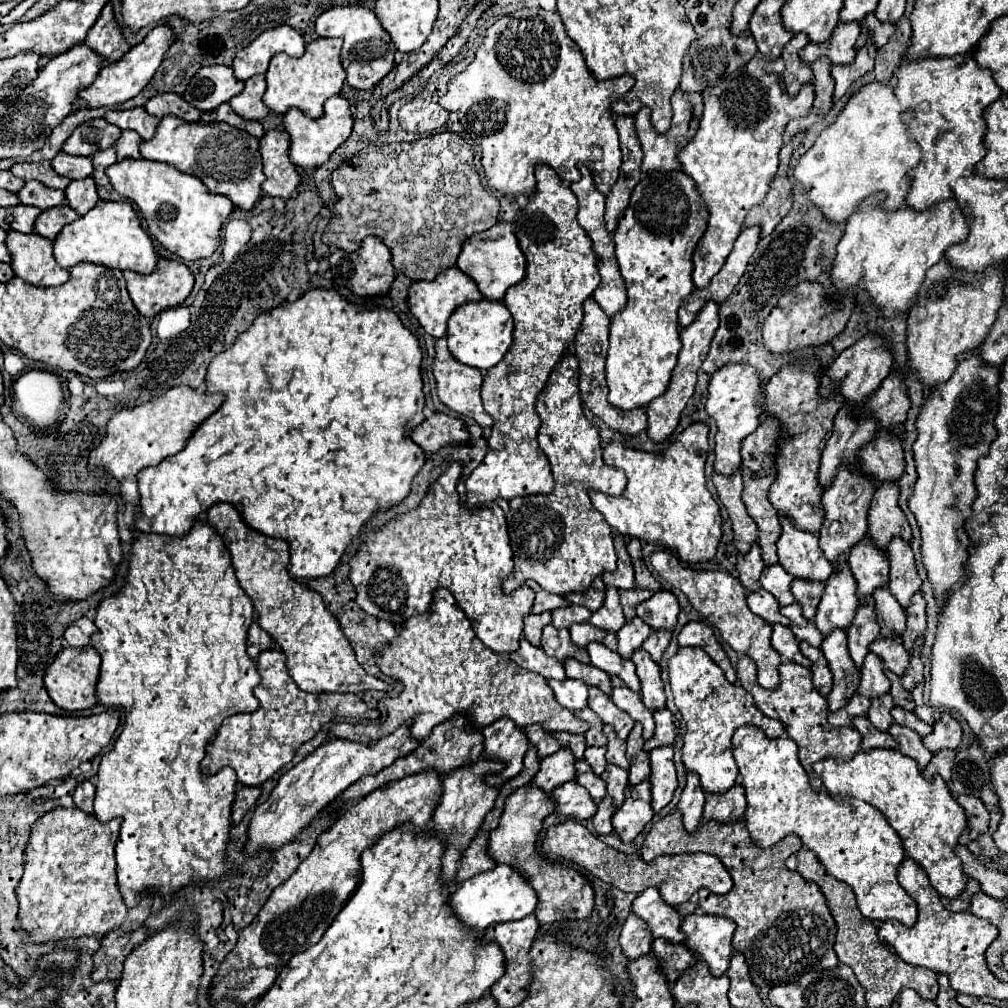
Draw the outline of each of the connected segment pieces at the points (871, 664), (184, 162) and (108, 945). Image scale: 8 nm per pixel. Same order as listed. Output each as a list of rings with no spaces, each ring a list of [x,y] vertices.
[[[868,654],[864,658],[864,666],[860,670],[862,674],[862,680],[860,680],[860,688],[858,688],[858,694],[864,696],[864,698],[878,698],[882,694],[888,694],[890,690],[890,682],[888,678],[884,676],[884,670],[882,670],[882,662],[878,656],[874,654]]]
[[[166,116],[160,120],[152,140],[140,144],[142,158],[166,162],[186,174],[198,176],[214,194],[228,196],[236,208],[250,210],[262,196],[262,158],[258,152],[258,140],[244,130],[238,130],[226,122],[184,122],[178,116]]]
[[[146,926],[136,928],[134,932],[120,934],[116,930],[112,930],[108,934],[108,938],[104,938],[100,950],[92,956],[94,960],[94,972],[92,972],[92,980],[118,980],[124,968],[124,958],[130,954],[130,950],[140,944],[148,934]]]

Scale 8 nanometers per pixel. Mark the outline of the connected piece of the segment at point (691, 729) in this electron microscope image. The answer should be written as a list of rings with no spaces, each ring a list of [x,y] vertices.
[[[680,648],[678,654],[668,660],[668,670],[674,702],[688,728],[684,734],[682,762],[688,772],[700,776],[700,784],[706,794],[724,794],[734,786],[738,776],[738,768],[730,750],[734,730],[754,724],[762,728],[768,738],[780,738],[784,734],[784,726],[782,722],[764,716],[754,706],[752,696],[738,684],[730,684],[724,672],[700,648]]]

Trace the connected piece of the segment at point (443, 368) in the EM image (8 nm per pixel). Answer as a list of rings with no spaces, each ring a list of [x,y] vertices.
[[[446,338],[436,340],[436,360],[434,360],[434,378],[436,378],[436,388],[438,388],[438,398],[454,412],[462,414],[462,416],[470,416],[474,418],[482,430],[490,430],[494,426],[492,416],[482,408],[480,402],[480,388],[482,388],[482,374],[476,368],[470,368],[462,362],[458,362],[448,346],[446,346]]]

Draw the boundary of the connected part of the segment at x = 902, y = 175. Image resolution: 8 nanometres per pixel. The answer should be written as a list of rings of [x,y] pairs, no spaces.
[[[886,84],[862,86],[844,106],[834,124],[830,124],[814,146],[798,160],[794,178],[800,182],[806,198],[822,212],[830,224],[844,226],[858,206],[872,194],[886,194],[880,206],[888,212],[904,204],[914,170],[922,162],[922,148],[906,136],[902,114],[894,89]]]

